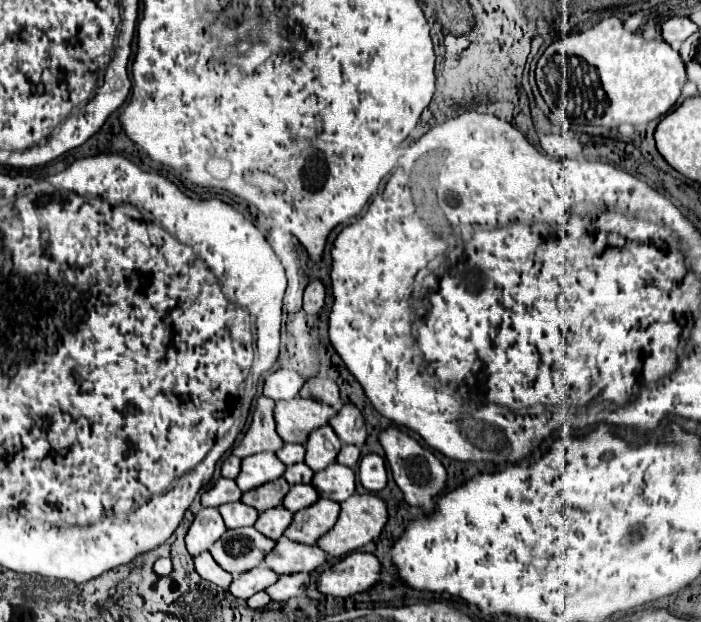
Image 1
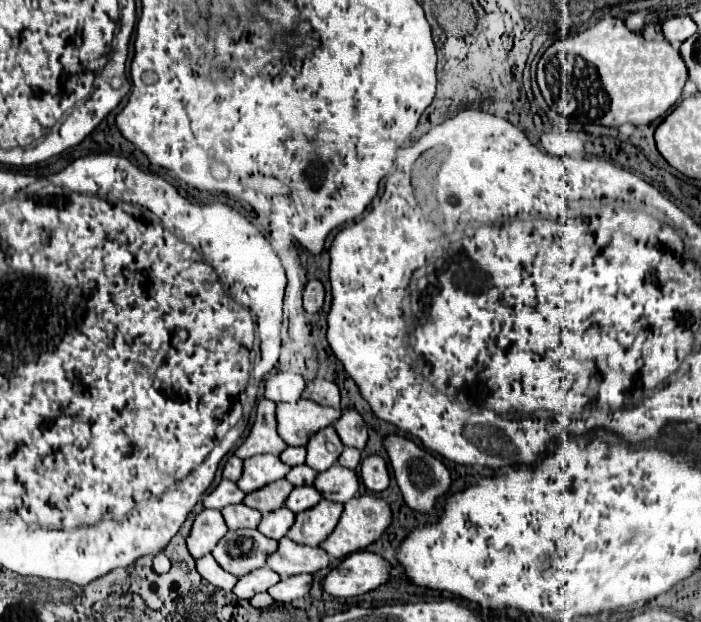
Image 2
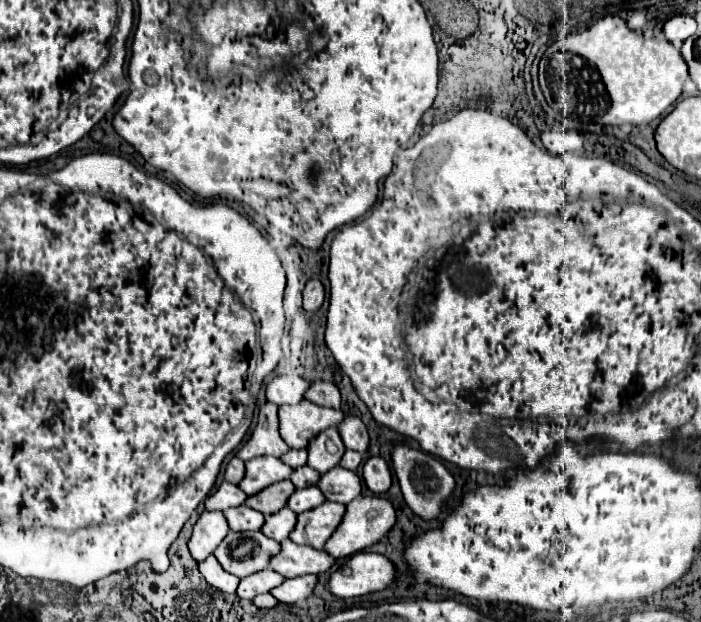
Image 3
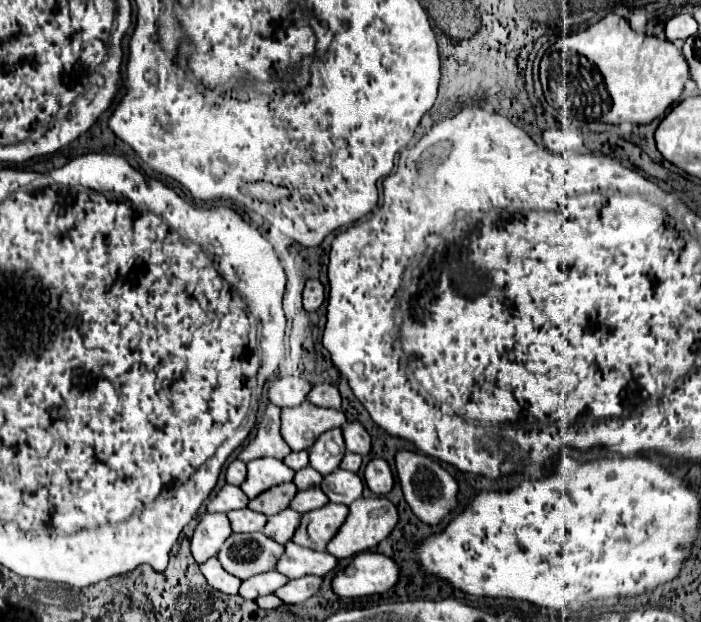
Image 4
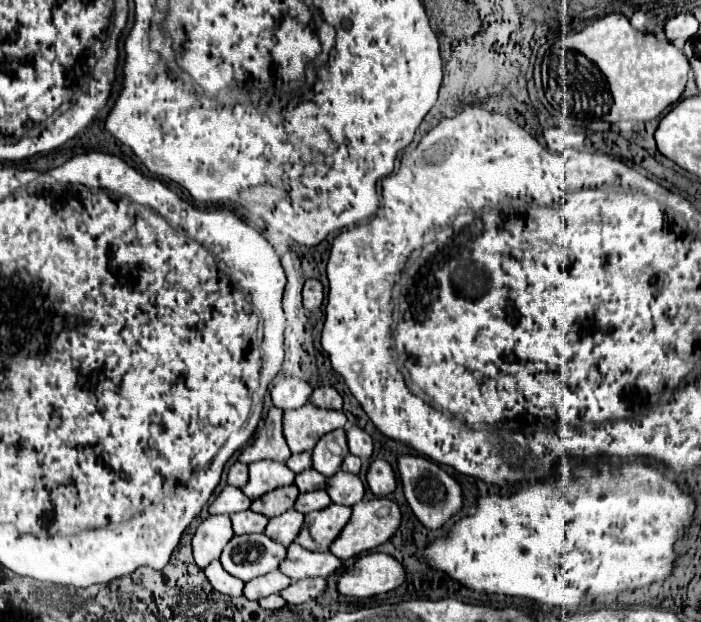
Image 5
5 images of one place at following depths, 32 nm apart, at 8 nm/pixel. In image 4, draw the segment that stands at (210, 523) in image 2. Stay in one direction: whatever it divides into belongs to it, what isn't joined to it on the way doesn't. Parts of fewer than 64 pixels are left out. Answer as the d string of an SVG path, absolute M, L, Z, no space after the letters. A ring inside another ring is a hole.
M206 512L196 530L194 530L194 536L190 540L190 550L192 550L192 556L198 564L204 564L208 558L216 556L216 552L220 550L220 546L224 544L224 540L232 534L232 528L230 528L230 522L226 518L226 514L210 514Z

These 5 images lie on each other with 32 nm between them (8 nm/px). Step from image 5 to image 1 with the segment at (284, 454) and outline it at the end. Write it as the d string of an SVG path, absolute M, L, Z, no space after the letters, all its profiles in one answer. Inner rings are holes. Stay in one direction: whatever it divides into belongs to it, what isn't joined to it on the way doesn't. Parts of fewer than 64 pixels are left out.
M266 396L256 398L254 414L252 414L252 424L248 426L242 442L232 450L238 458L246 458L258 452L276 452L280 450L280 436L276 434L276 424L274 424L274 400Z

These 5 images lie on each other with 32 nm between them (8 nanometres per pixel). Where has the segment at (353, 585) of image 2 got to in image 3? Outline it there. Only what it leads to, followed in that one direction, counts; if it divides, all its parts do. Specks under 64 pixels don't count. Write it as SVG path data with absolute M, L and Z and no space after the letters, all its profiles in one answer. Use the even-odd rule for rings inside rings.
M356 552L328 578L328 590L338 598L384 590L394 580L394 564L382 554Z

